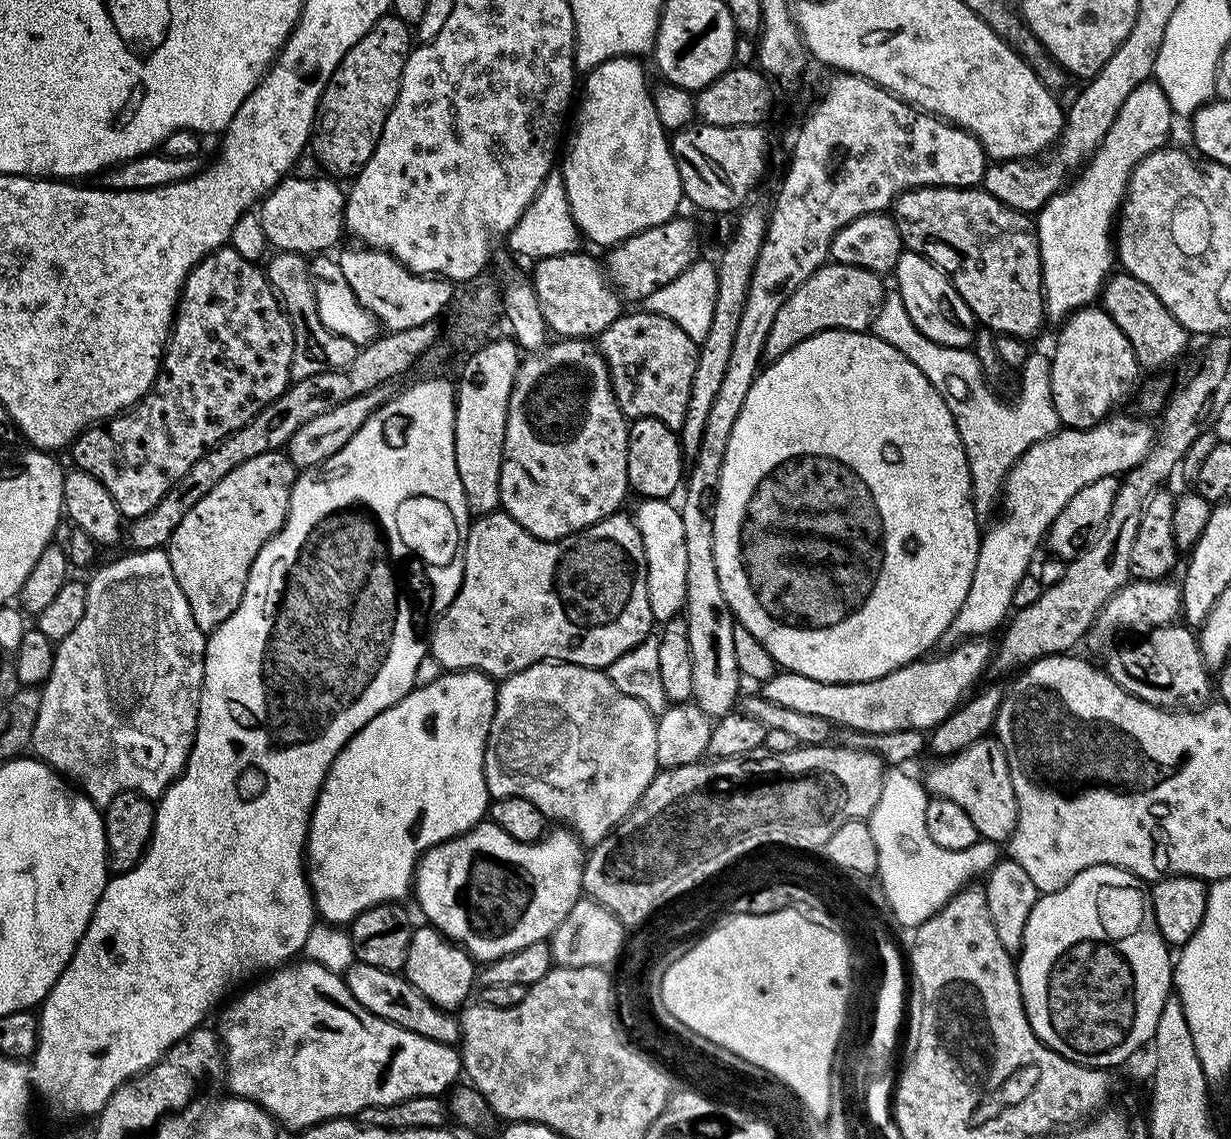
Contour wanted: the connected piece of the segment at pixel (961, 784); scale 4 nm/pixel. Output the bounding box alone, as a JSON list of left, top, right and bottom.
[922,739,1020,842]

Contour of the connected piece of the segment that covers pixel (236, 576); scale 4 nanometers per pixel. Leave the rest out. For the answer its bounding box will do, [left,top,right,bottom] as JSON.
[167,451,298,634]

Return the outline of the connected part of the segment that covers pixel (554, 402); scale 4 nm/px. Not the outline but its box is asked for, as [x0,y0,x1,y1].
[500,338,630,540]

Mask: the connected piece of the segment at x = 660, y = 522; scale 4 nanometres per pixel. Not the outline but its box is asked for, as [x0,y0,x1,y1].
[634,500,686,622]

